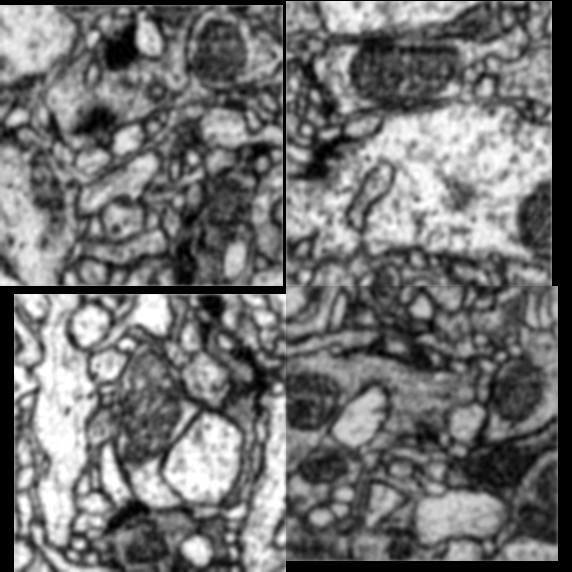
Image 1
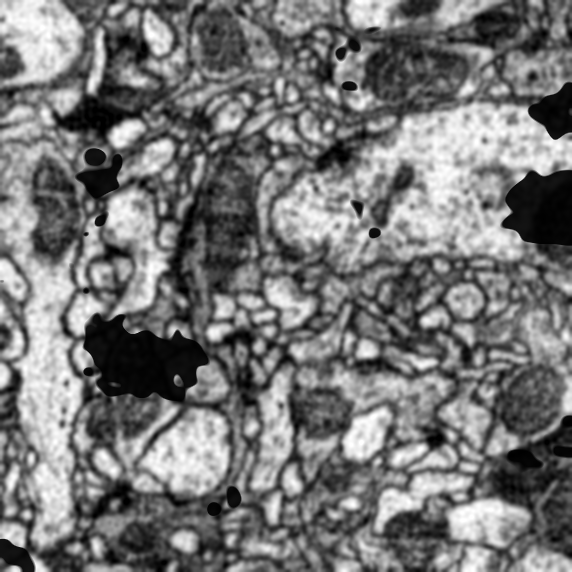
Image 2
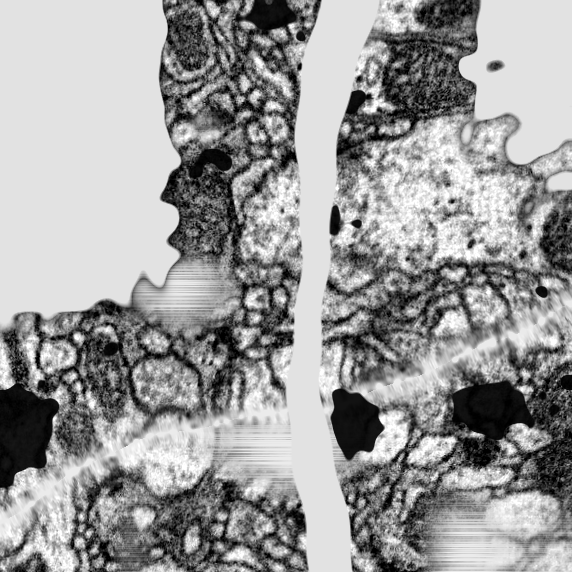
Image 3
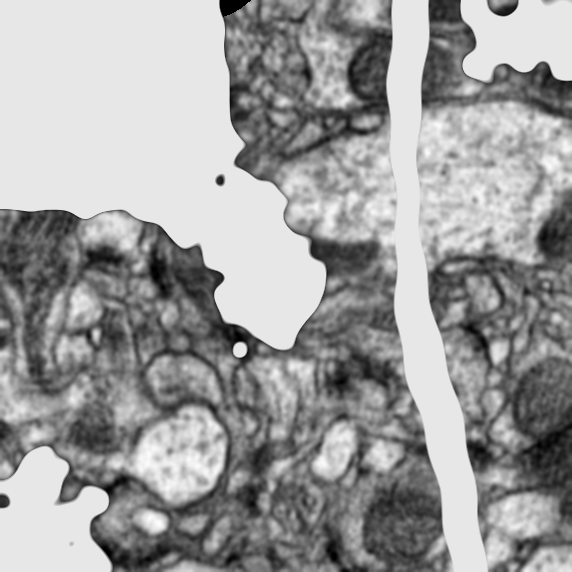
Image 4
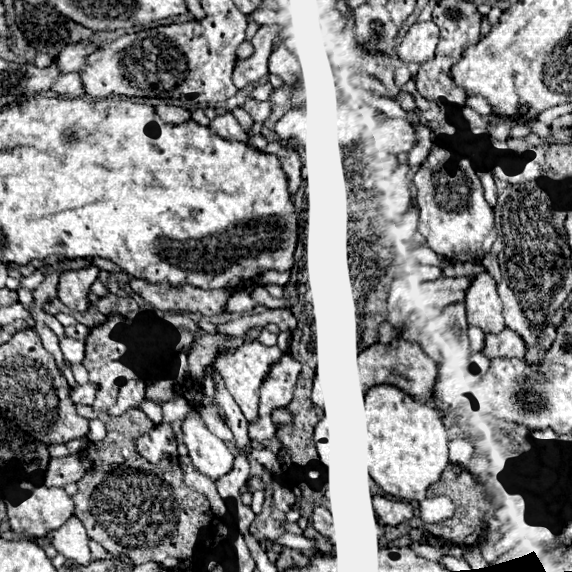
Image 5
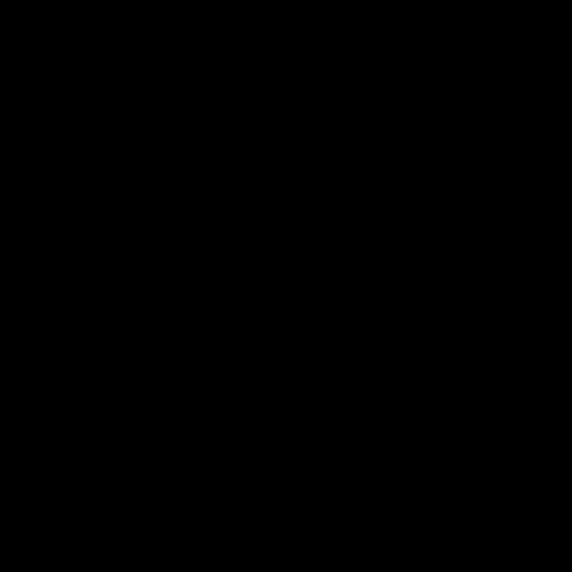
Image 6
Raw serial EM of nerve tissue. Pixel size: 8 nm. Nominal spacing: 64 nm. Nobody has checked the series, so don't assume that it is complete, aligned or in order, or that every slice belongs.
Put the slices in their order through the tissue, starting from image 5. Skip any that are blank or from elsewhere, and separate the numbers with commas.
5, 4, 3, 2, 1

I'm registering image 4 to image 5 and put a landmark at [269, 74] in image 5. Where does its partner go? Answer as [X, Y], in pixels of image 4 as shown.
[273, 80]

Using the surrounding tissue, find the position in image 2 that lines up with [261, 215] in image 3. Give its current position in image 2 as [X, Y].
[286, 211]

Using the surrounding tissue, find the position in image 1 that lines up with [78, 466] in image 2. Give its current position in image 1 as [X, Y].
[92, 473]

